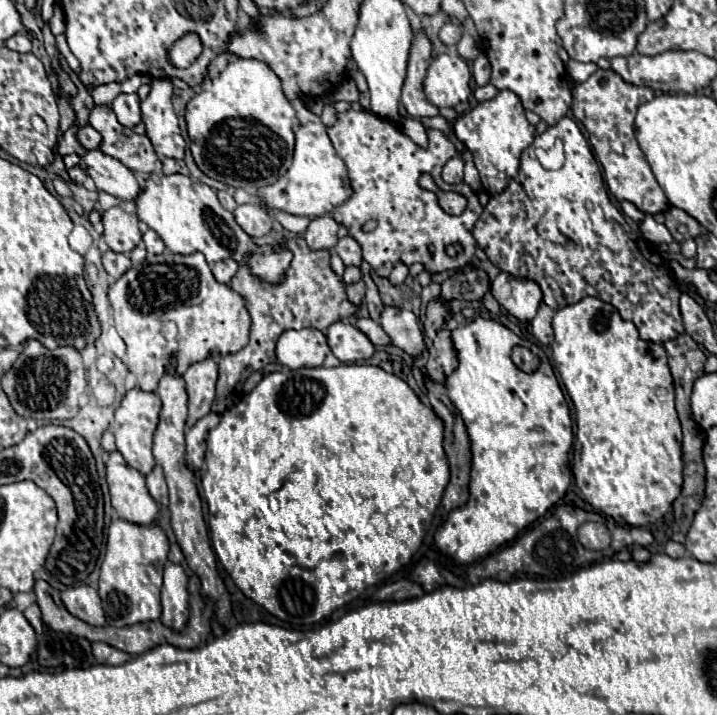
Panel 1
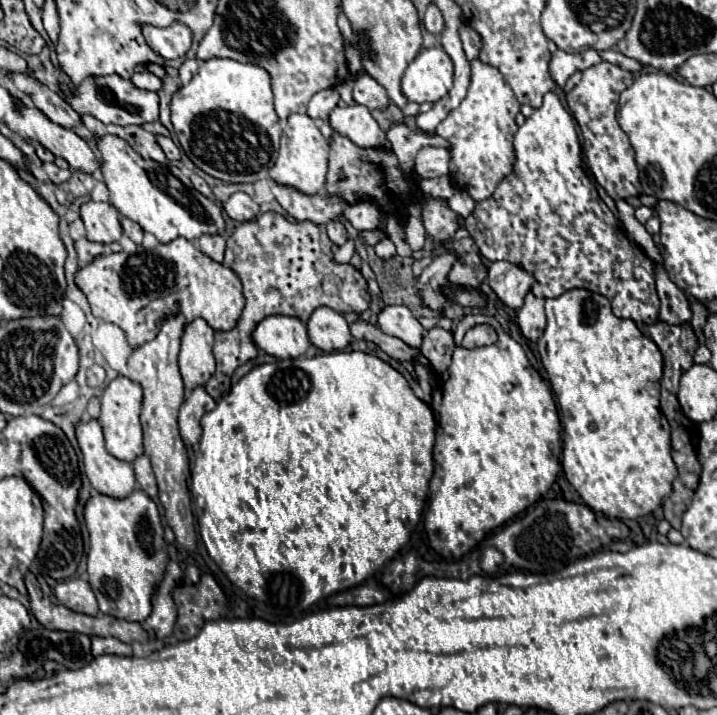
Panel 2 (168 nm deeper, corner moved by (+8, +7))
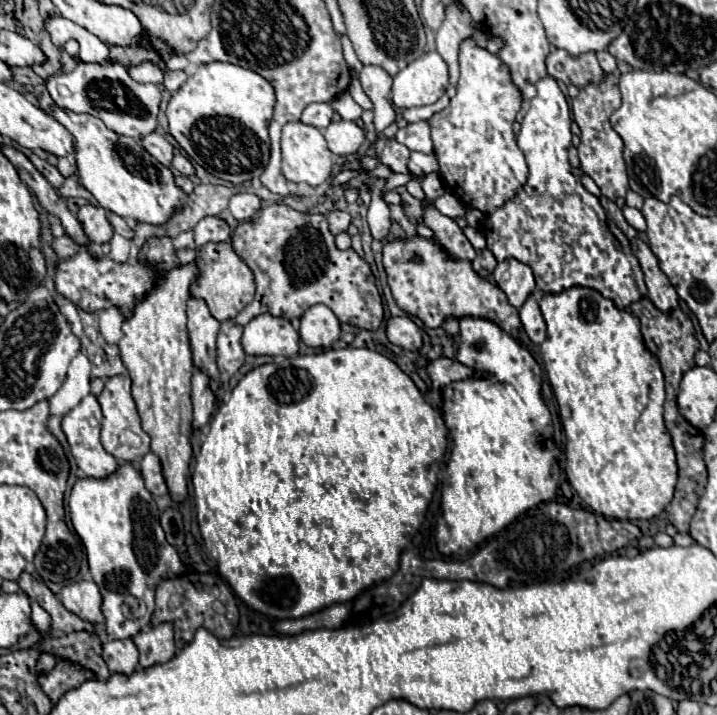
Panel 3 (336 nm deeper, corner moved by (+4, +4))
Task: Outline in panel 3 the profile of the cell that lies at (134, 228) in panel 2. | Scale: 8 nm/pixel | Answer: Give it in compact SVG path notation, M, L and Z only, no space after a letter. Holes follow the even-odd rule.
M107 213L107 217L109 217L115 233L119 233L119 235L123 235L123 237L127 237L127 239L133 239L133 237L135 237L133 229L127 225L127 221L125 221L123 217L119 217L119 215L115 215L115 213Z

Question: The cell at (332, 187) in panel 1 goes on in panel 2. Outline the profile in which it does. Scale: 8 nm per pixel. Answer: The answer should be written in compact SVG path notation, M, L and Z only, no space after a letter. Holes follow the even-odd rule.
M291 114L281 134L281 148L271 168L271 178L279 184L293 186L305 194L317 194L325 188L327 158L329 158L329 146L323 134L319 132L315 120L311 120L307 114Z

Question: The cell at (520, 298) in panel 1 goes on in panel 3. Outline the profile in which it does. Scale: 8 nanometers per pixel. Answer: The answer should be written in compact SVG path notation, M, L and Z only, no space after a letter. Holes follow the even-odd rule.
M507 259L499 263L493 271L493 279L501 287L501 291L505 291L509 303L517 309L535 291L535 279L531 267L515 259Z

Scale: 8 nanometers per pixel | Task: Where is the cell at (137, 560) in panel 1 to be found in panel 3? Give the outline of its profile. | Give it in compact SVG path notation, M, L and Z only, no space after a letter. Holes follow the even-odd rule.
M121 463L119 471L105 479L79 479L69 497L71 521L81 537L93 581L103 595L103 615L107 639L127 639L129 635L147 629L155 611L155 589L163 579L177 577L185 571L175 547L165 539L159 523L159 509L153 495L145 489L145 483L129 463ZM127 597L145 601L147 613L141 619L127 619L123 615L123 603Z

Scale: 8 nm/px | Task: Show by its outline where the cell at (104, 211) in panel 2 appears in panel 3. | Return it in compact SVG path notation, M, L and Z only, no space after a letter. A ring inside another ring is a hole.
M83 205L77 213L77 219L85 231L85 235L93 243L109 243L113 237L113 225L107 219L107 211L95 205Z

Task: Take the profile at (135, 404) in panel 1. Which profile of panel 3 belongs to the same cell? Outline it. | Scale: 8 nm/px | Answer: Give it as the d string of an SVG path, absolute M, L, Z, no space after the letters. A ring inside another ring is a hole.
M117 375L107 379L103 393L99 395L99 405L103 411L103 423L101 423L101 443L107 453L111 453L121 463L133 463L137 465L145 453L149 453L149 435L141 429L137 405L131 395L131 381L125 375Z

